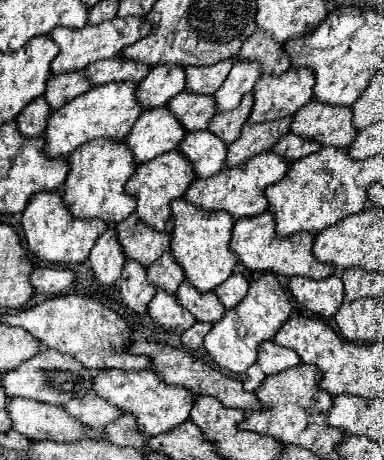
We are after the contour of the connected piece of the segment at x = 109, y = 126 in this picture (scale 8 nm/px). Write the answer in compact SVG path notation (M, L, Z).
M112 82L94 86L80 98L68 102L64 108L56 110L48 118L46 128L46 154L50 158L66 158L70 156L78 146L96 140L96 138L126 138L126 134L132 130L136 118L144 112L144 106L136 98L136 82Z

